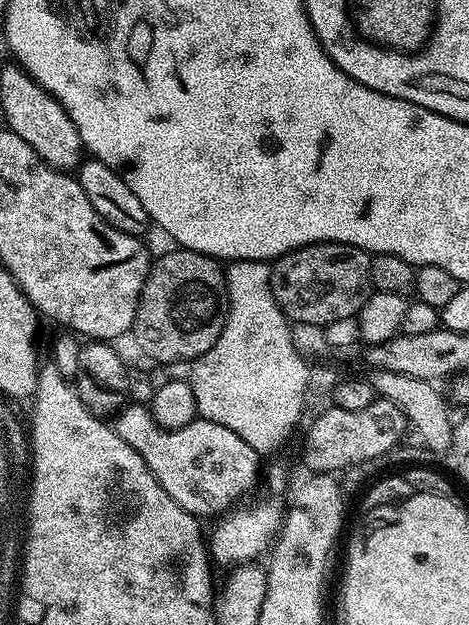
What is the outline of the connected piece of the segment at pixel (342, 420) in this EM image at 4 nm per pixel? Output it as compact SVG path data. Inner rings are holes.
M376 400L366 410L346 415L343 410L329 408L310 426L306 434L306 466L310 472L328 474L339 472L345 466L358 466L362 462L362 453L374 458L386 451L386 418L394 422L394 414L386 414L386 401Z

